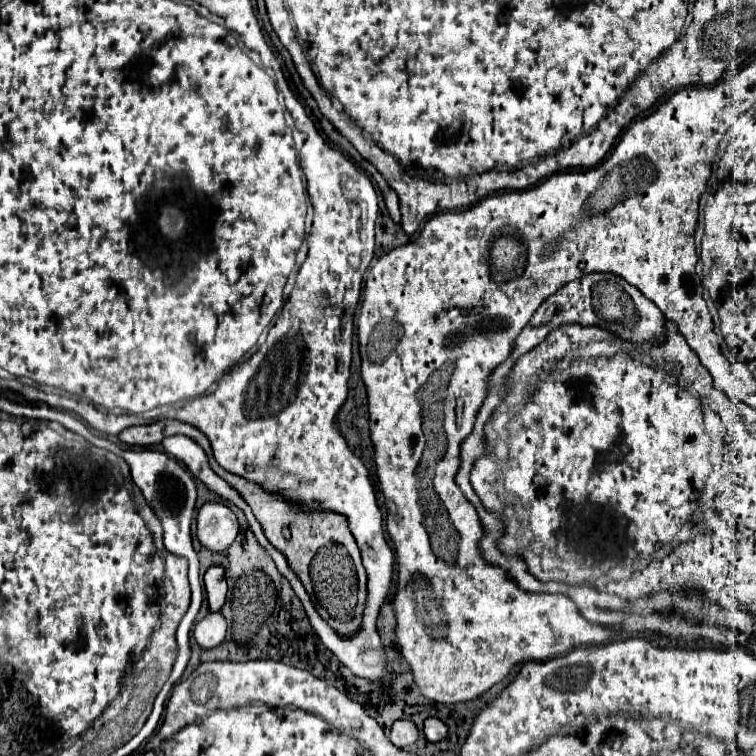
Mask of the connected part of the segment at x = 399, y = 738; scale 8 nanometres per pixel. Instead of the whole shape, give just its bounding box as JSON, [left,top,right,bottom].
[390,720,418,748]

